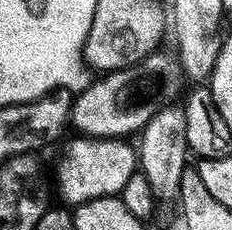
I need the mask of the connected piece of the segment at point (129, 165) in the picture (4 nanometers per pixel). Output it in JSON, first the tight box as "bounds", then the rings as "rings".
{"bounds":[56,137,139,206],"rings":[[[83,137],[70,141],[56,168],[58,190],[72,206],[98,197],[119,195],[128,184],[128,179],[137,173],[139,157],[137,149],[122,138]]]}

